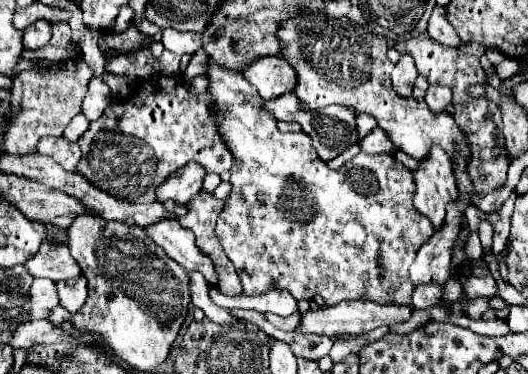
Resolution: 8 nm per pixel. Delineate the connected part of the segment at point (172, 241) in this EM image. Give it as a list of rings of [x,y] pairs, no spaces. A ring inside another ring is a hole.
[[[160,219],[154,225],[144,227],[144,231],[146,231],[146,237],[152,239],[158,247],[162,247],[168,257],[172,257],[184,269],[200,271],[208,283],[216,285],[216,273],[212,269],[212,263],[208,261],[208,257],[200,255],[192,233],[188,233],[188,229],[180,227],[178,221]]]

